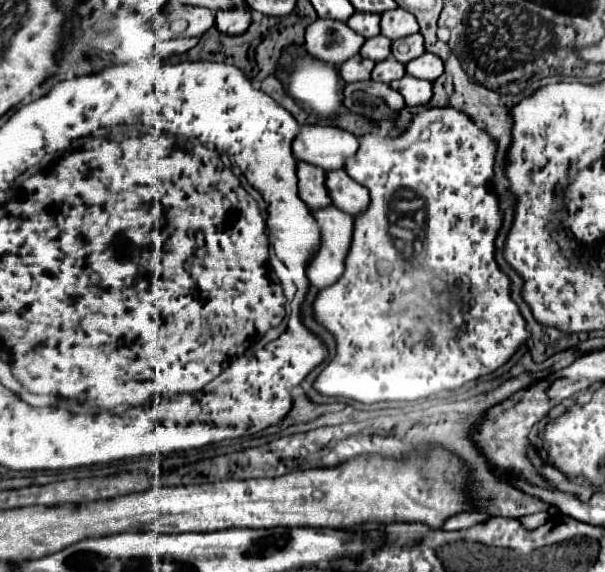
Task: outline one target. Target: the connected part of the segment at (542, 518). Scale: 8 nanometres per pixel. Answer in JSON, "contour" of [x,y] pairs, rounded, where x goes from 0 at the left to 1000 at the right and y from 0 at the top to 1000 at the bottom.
{"contour":[[[891,895],[879,900],[869,900],[856,907],[869,925],[884,925],[906,911],[909,900],[906,895]]]}

